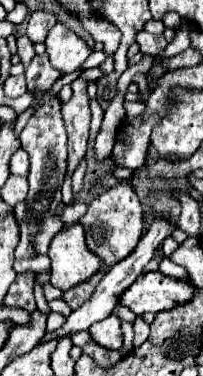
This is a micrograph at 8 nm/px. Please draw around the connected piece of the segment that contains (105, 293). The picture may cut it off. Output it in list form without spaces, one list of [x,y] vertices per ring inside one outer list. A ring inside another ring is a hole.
[[[156,219],[156,221],[152,223],[150,231],[146,231],[146,233],[142,235],[142,239],[140,239],[140,243],[136,245],[134,253],[128,255],[128,259],[122,259],[120,263],[116,263],[114,267],[110,267],[108,273],[104,275],[104,279],[100,279],[100,283],[98,283],[98,287],[94,289],[92,297],[90,297],[82,307],[74,309],[60,329],[56,329],[56,331],[52,331],[52,333],[46,333],[44,339],[40,339],[40,343],[48,343],[48,341],[52,341],[52,339],[62,339],[62,337],[66,337],[66,335],[74,335],[74,333],[78,333],[78,331],[86,331],[86,329],[90,329],[94,323],[106,319],[106,317],[114,311],[114,307],[120,303],[120,295],[132,285],[132,281],[136,281],[136,277],[138,277],[140,273],[144,273],[146,263],[154,257],[154,251],[156,251],[156,247],[162,243],[162,239],[170,237],[174,229],[176,229],[176,227],[174,227],[172,223],[168,223],[168,221],[164,221],[164,219]]]

